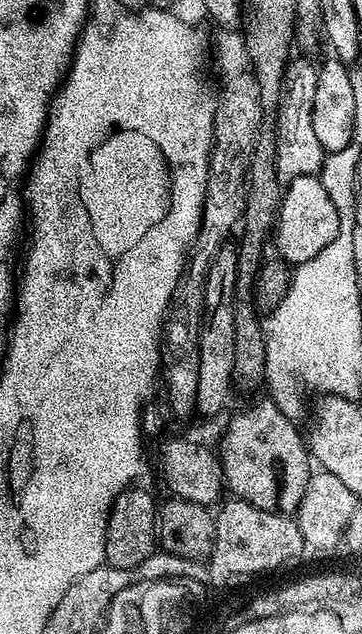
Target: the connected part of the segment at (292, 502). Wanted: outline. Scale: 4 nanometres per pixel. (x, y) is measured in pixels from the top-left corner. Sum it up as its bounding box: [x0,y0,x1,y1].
[220,398,312,516]

